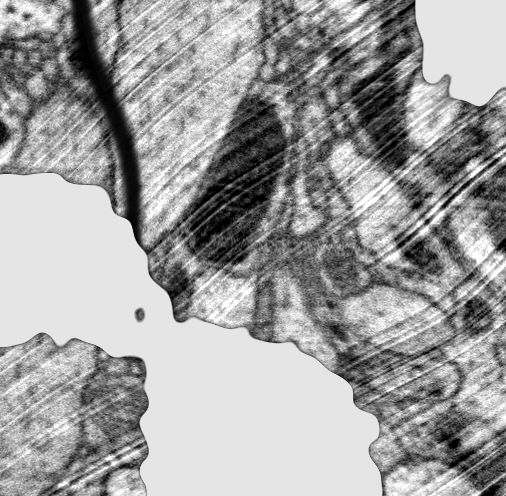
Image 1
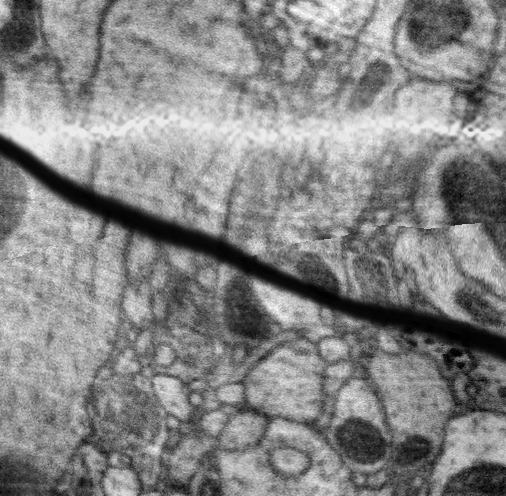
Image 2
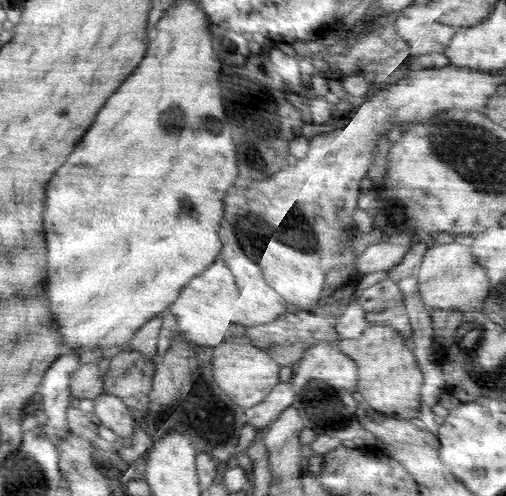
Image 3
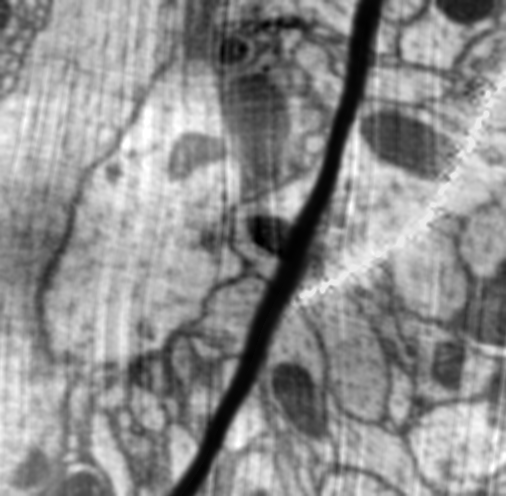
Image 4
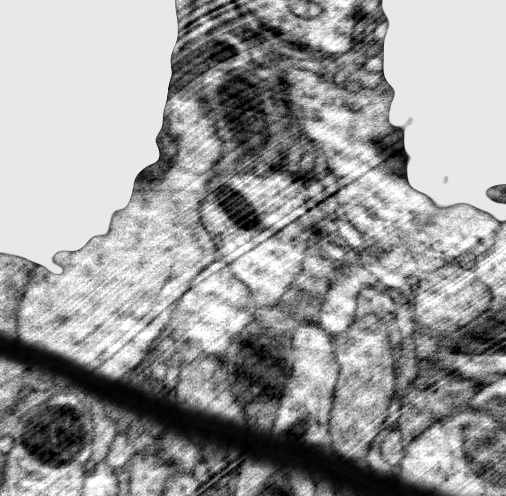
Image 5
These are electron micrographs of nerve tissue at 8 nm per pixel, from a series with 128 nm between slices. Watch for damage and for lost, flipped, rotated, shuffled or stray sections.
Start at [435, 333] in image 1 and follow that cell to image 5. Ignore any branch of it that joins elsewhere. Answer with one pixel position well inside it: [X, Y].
[451, 298]

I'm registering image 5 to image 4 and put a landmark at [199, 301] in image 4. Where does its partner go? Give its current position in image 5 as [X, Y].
[175, 297]

